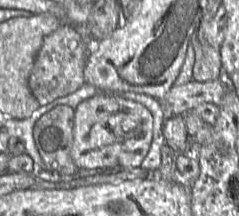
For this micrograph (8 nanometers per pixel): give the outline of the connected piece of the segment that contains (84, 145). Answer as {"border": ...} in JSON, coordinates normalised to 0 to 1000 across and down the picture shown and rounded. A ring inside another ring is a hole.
{"border":[[[469,435],[389,444],[314,500],[297,727],[331,782],[582,773],[636,662],[640,574],[632,519],[577,472]]]}

